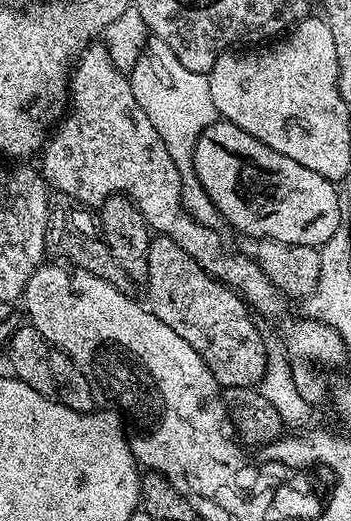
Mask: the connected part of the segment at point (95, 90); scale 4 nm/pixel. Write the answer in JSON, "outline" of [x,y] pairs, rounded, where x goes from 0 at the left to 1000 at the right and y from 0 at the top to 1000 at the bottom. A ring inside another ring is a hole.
{"outline":[[[268,81],[219,111],[219,121],[202,132],[197,150],[197,198],[179,228],[160,240],[157,251],[137,263],[134,274],[114,294],[111,328],[128,342],[131,355],[148,357],[179,376],[199,376],[222,393],[285,395],[308,376],[342,372],[365,376],[379,392],[407,411],[439,447],[481,453],[578,518],[590,518],[615,537],[667,555],[701,583],[732,591],[755,607],[789,607],[801,599],[806,562],[786,553],[749,526],[744,509],[729,497],[698,491],[650,491],[630,478],[615,447],[590,441],[590,434],[561,430],[527,407],[516,393],[516,344],[510,326],[499,326],[499,311],[487,311],[487,296],[476,296],[476,280],[464,265],[430,242],[430,226],[407,219],[407,203],[385,196],[385,180],[368,163],[368,148],[345,138],[316,119],[316,104],[299,94],[296,83]]]}

